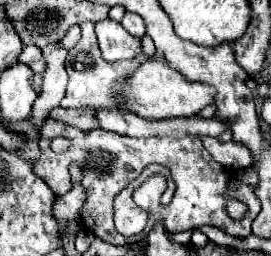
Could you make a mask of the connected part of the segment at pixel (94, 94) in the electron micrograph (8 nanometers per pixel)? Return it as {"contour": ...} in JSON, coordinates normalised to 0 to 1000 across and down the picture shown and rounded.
{"contour":[[[303,86],[295,109],[303,109],[303,148],[244,219],[244,273],[251,273],[258,313],[251,313],[244,375],[229,383],[229,422],[428,422],[428,398],[406,383],[406,344],[428,320],[465,313],[465,297],[480,297],[509,266],[509,250],[539,234],[539,219],[517,211],[494,234],[391,242],[369,219],[369,188],[347,141],[347,94]]]}

